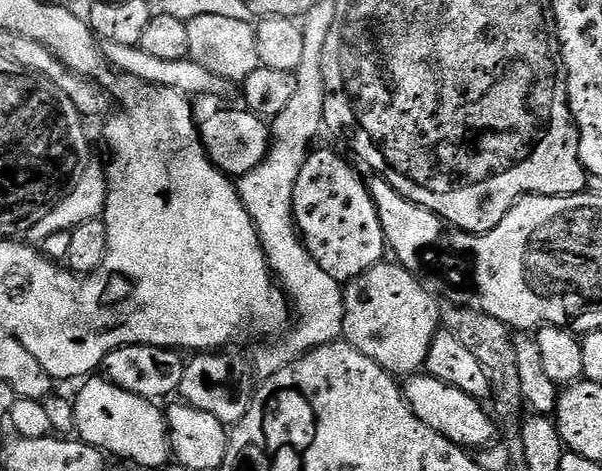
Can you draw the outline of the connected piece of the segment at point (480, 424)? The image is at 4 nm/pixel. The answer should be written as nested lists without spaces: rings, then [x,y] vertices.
[[[412,375],[402,382],[401,388],[413,415],[417,415],[425,427],[433,427],[437,435],[445,435],[445,439],[454,445],[468,451],[479,451],[496,440],[497,421],[486,408],[483,410],[484,402],[480,398],[449,383],[441,383],[441,379],[430,375]]]

